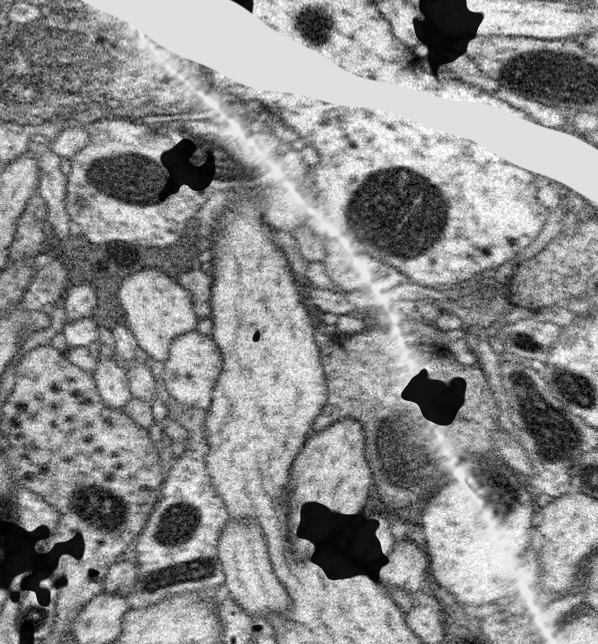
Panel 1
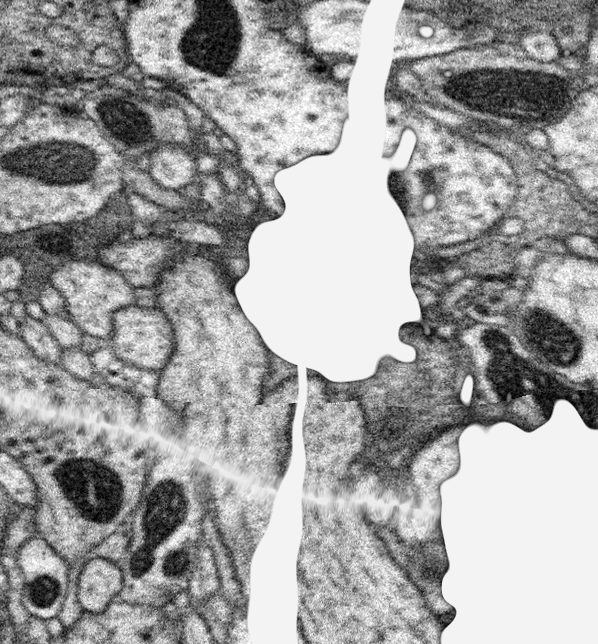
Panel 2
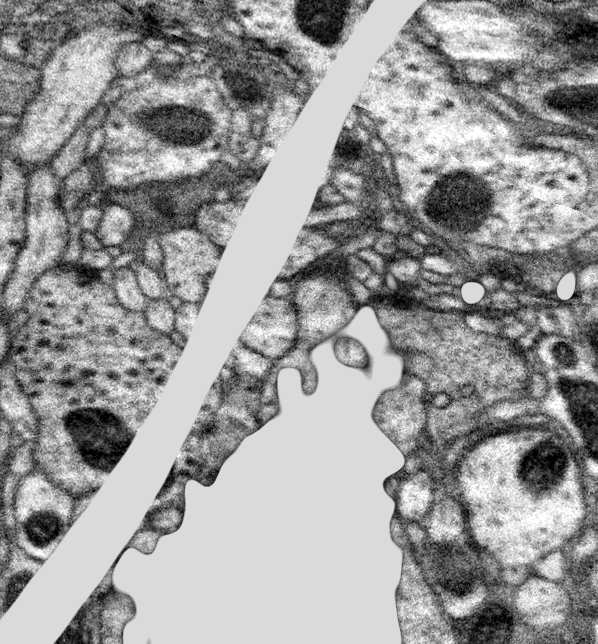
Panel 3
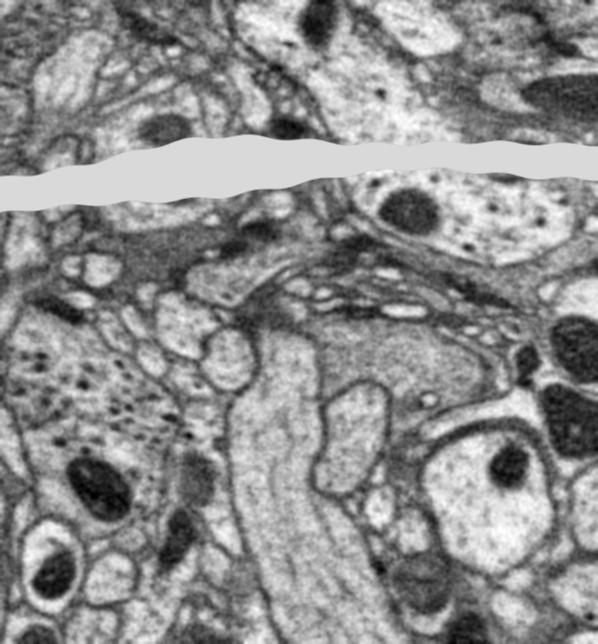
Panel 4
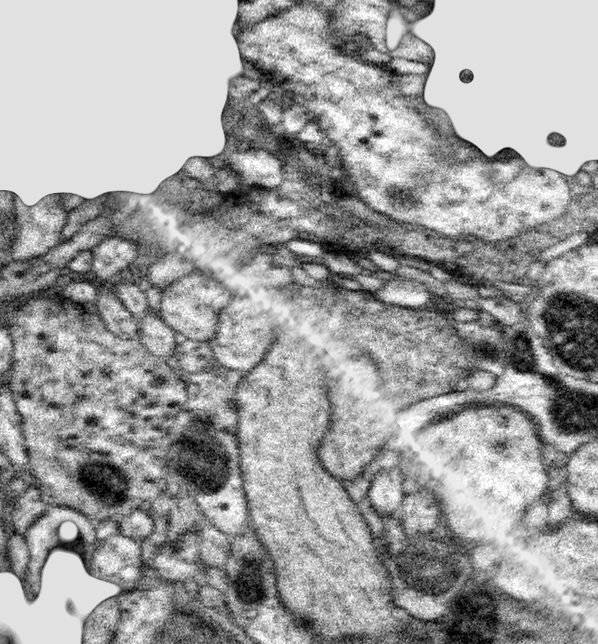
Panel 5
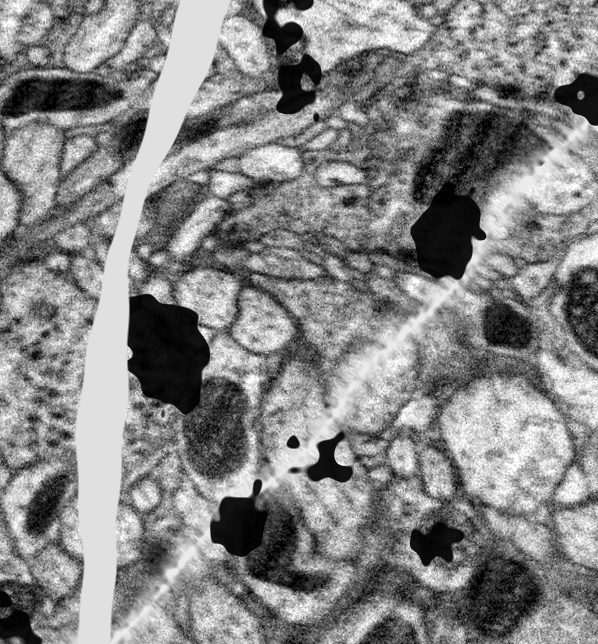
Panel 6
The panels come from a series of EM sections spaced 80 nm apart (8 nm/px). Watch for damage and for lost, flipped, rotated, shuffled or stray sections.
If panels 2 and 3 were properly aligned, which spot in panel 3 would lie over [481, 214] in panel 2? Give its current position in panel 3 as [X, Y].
[566, 227]

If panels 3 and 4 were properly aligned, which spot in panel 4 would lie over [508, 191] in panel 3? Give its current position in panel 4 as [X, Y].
[463, 204]

